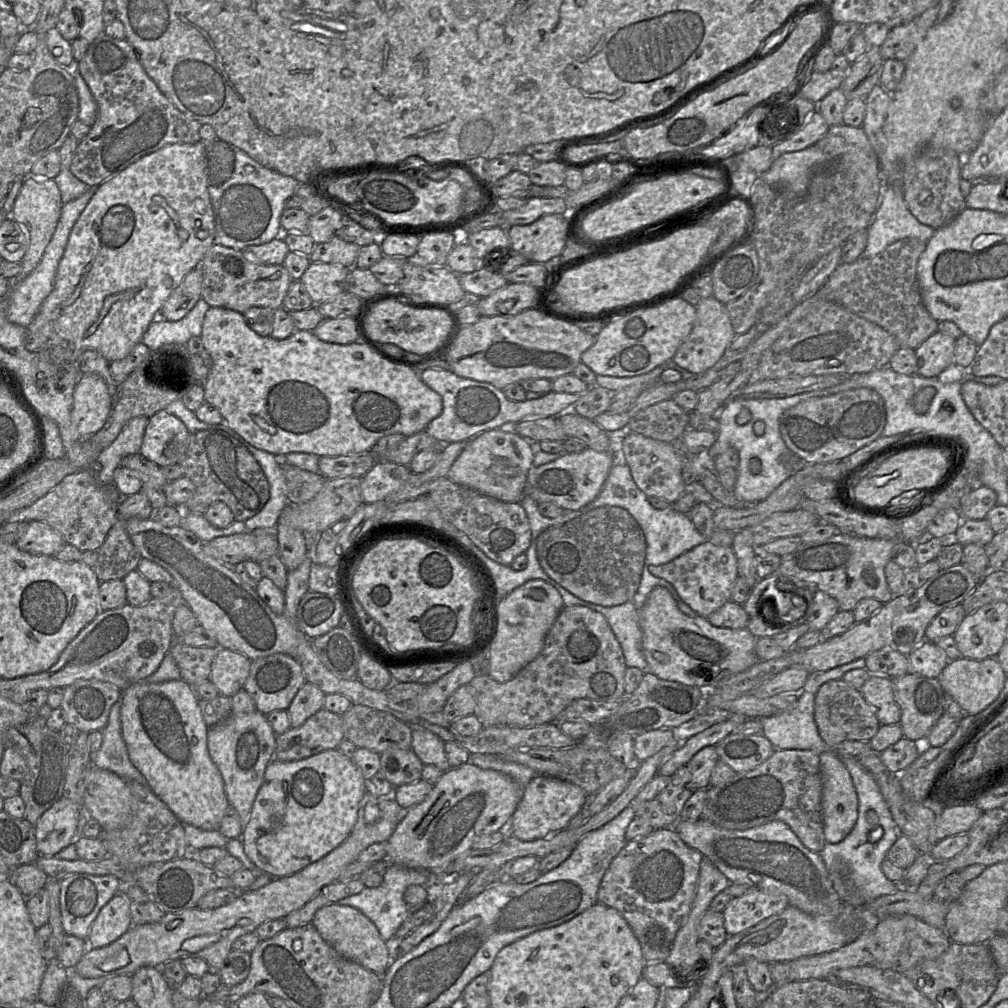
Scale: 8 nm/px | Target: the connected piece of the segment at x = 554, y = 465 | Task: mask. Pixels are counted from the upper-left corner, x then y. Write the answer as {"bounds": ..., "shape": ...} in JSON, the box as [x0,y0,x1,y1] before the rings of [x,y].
{"bounds":[525,448,615,510],"shape":[[[591,448],[580,453],[563,453],[558,459],[531,469],[525,494],[538,503],[551,502],[564,510],[579,510],[598,496],[615,462],[614,453],[597,452]]]}

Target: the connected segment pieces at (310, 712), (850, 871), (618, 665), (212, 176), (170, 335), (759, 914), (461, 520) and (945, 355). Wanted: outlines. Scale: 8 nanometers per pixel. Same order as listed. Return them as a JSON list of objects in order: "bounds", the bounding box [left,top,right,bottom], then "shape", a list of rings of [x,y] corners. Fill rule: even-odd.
[{"bounds":[287,682,325,728],"shape":[[[305,682],[287,710],[290,728],[300,727],[307,719],[324,709],[325,696],[325,693],[316,685]]]},{"bounds":[819,756,902,909],"shape":[[[839,756],[849,771],[858,797],[858,818],[852,831],[839,843],[825,843],[819,852],[829,878],[840,899],[853,909],[861,909],[883,895],[894,894],[902,886],[889,880],[881,869],[887,852],[900,835],[900,830],[873,776],[852,756]],[[874,810],[878,826],[867,818],[867,811]]]},{"bounds":[469,606,627,728],"shape":[[[567,606],[562,609],[548,632],[541,653],[511,680],[499,683],[488,675],[475,676],[469,685],[475,691],[474,715],[483,728],[507,726],[511,728],[534,727],[557,722],[559,714],[576,699],[596,701],[620,701],[624,696],[624,680],[627,666],[621,645],[606,618],[585,606]]]},{"bounds":[204,138,236,184],"shape":[[[217,138],[204,141],[207,157],[207,176],[212,184],[228,181],[235,169],[236,154],[233,147]]]},{"bounds":[141,298,209,351],"shape":[[[202,298],[180,320],[169,321],[155,318],[142,336],[141,342],[156,351],[167,344],[186,344],[192,337],[200,336],[202,324],[209,304]]]},{"bounds":[722,889,789,935],"shape":[[[749,889],[749,892],[742,896],[733,897],[722,911],[727,935],[739,934],[761,921],[781,913],[788,906],[789,900],[782,894]]]},{"bounds":[428,477,531,566],"shape":[[[447,477],[434,484],[428,493],[443,517],[464,533],[491,560],[510,566],[531,544],[531,528],[520,503],[509,503],[458,485]]]},{"bounds":[916,332,956,377],"shape":[[[935,332],[916,349],[916,374],[922,377],[938,377],[954,364],[956,339],[943,332]]]}]

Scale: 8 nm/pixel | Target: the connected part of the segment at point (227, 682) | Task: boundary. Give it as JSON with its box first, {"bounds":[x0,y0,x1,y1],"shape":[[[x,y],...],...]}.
{"bounds":[209,648,251,697],"shape":[[[219,648],[211,665],[209,680],[217,687],[220,695],[232,697],[244,687],[250,664],[251,660],[245,655]]]}

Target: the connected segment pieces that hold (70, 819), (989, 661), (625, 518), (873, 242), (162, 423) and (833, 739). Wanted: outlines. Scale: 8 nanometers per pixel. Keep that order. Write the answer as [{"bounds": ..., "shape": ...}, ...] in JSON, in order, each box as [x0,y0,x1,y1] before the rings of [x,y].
[{"bounds":[34,797,79,857],"shape":[[[61,797],[34,825],[39,856],[53,857],[74,843],[79,819],[79,804]]]},{"bounds":[938,657,1007,715],"shape":[[[960,657],[949,661],[938,680],[944,692],[949,693],[961,706],[965,715],[974,715],[994,702],[1002,691],[1007,674],[995,657],[973,660]]]},{"bounds":[536,506,646,607],"shape":[[[602,506],[541,532],[536,552],[542,569],[561,587],[581,600],[611,607],[633,601],[642,578],[646,540],[627,510]]]},{"bounds":[864,186,935,258],"shape":[[[885,186],[880,204],[868,227],[864,258],[873,258],[889,245],[904,238],[928,242],[935,231],[920,223],[908,210],[901,186]]]},{"bounds":[140,410,190,467],"shape":[[[160,410],[149,418],[140,453],[160,467],[181,461],[189,445],[190,432],[176,416]]]},{"bounds":[814,679,881,747],"shape":[[[842,679],[830,680],[818,689],[814,700],[814,721],[819,736],[828,747],[835,747],[847,740],[870,741],[881,725],[860,690]]]}]

